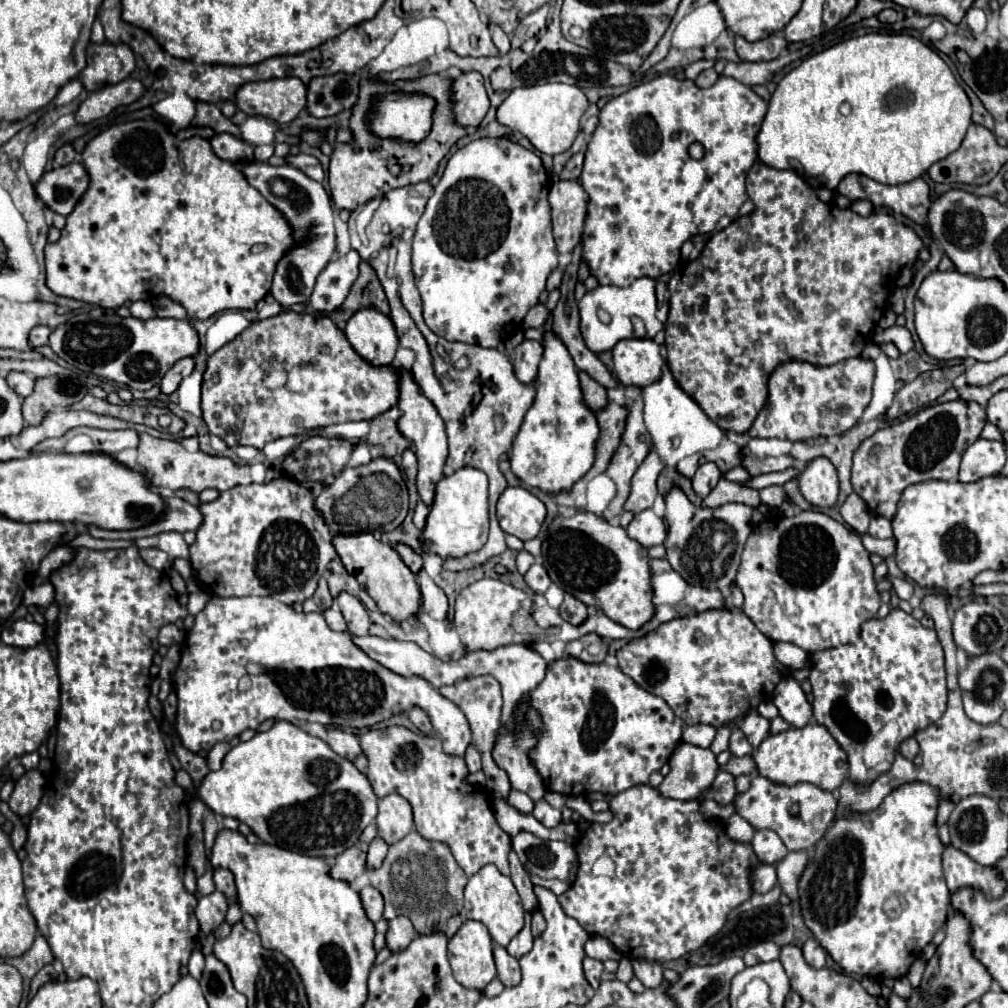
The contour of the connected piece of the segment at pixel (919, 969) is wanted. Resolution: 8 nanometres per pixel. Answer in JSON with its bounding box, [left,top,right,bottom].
[908,960,924,990]

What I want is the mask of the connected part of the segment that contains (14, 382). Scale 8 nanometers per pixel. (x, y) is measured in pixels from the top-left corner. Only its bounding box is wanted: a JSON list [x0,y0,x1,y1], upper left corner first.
[6,372,36,398]

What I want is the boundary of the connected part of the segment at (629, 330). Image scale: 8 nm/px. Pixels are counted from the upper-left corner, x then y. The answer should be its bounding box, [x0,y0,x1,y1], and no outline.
[580,276,664,354]

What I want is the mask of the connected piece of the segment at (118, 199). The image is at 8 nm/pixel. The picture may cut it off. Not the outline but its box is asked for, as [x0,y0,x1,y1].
[46,118,296,320]

